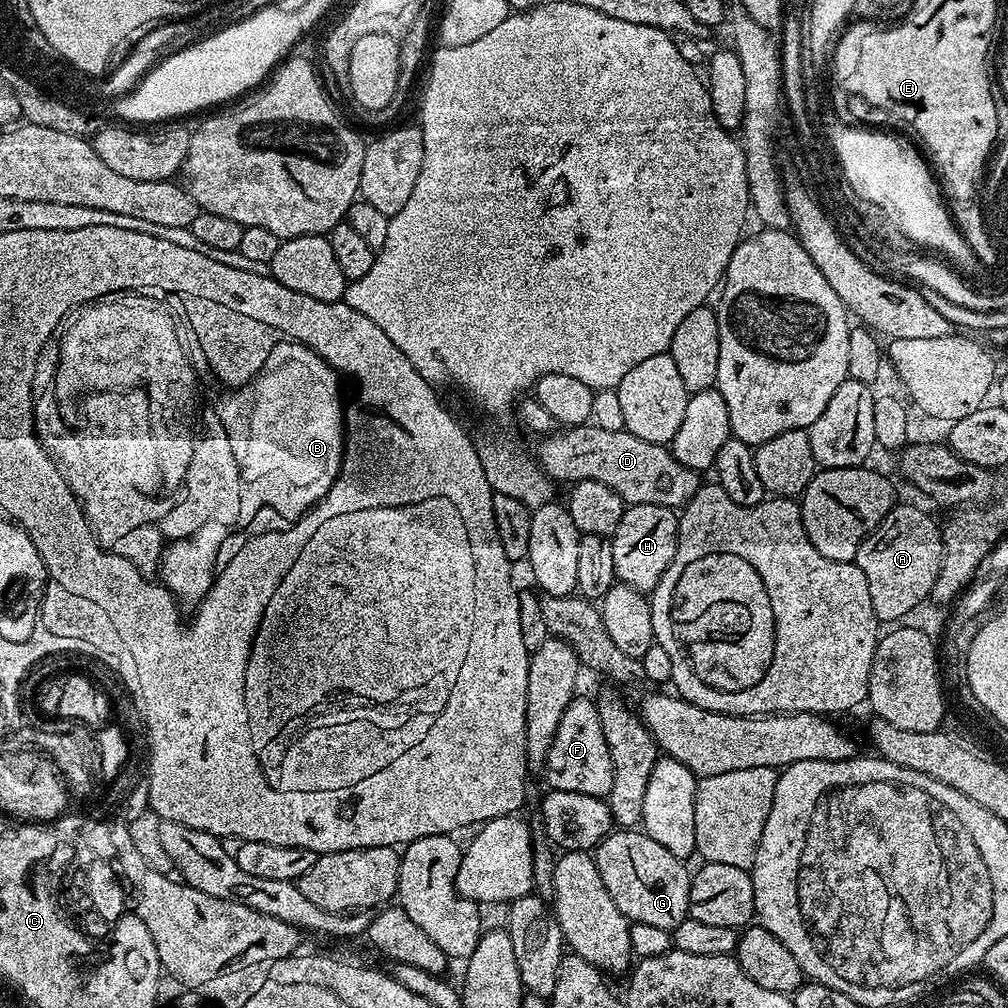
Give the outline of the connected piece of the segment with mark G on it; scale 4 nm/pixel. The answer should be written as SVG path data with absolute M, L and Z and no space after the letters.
M613 830L597 844L594 859L598 874L606 886L606 894L614 898L614 906L631 923L647 922L650 926L662 926L669 930L689 919L688 903L692 877L689 865L674 858L642 830Z

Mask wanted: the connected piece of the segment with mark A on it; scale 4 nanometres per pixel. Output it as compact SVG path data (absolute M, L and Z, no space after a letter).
M897 503L893 506L886 514L886 518L882 518L882 522L877 526L876 529L868 535L863 542L858 546L856 551L856 563L862 570L862 574L866 574L866 586L870 586L870 606L874 606L874 614L876 615L877 621L884 622L884 620L896 620L892 622L900 622L903 616L908 616L916 607L919 606L923 600L927 601L932 595L932 587L934 586L934 578L938 578L938 570L942 566L942 554L944 553L944 537L942 535L942 528L939 523L935 524L932 521L933 517L929 513L923 512L922 510L914 510L914 506L906 506L902 503Z

